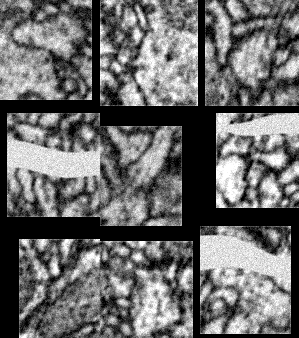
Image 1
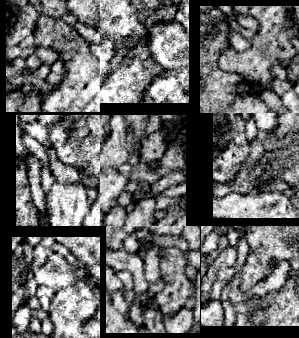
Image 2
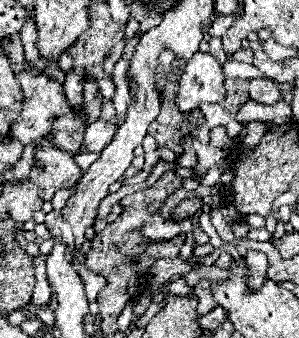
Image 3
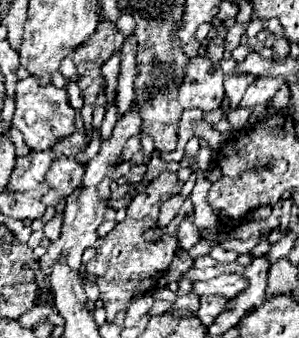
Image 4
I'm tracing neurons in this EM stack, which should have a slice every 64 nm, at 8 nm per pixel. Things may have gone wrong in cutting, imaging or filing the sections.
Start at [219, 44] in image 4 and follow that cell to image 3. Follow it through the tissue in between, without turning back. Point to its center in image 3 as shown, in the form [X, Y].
[216, 48]

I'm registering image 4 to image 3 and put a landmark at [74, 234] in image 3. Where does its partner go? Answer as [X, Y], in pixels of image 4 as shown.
[81, 232]

